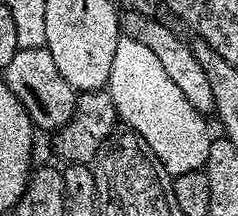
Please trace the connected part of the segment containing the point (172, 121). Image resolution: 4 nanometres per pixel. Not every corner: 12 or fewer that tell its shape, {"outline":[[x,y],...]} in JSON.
{"outline":[[121,37],[108,77],[119,121],[169,175],[210,152],[205,115],[158,56]]}

